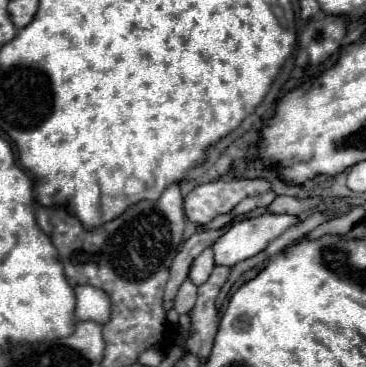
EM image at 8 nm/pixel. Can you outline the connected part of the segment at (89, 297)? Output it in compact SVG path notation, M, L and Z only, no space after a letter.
M77 285L75 287L75 319L77 321L95 321L107 323L111 313L109 297L91 285Z

